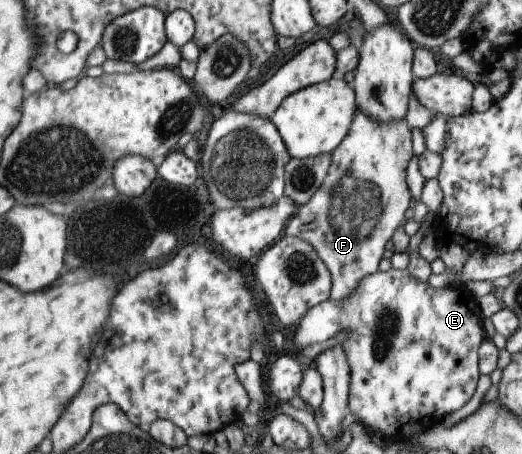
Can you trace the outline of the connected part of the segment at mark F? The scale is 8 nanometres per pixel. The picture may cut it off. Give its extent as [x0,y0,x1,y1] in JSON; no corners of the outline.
[286,109,412,302]

